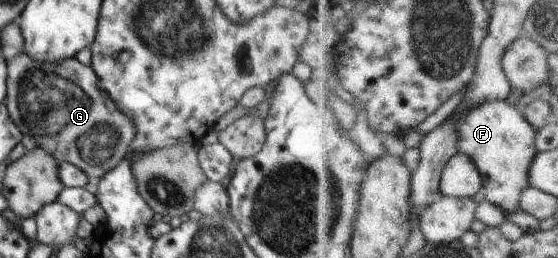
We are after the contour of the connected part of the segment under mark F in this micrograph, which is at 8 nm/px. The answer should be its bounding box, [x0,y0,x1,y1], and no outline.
[458,99,540,215]

